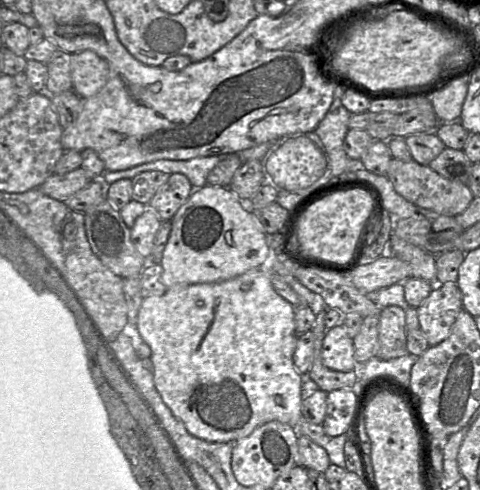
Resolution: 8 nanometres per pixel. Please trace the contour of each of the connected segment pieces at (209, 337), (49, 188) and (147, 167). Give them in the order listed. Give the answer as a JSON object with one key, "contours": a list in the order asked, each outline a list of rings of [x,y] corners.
{"contours":[[[[267,266],[248,271],[231,280],[217,283],[175,285],[168,288],[163,295],[149,296],[142,300],[137,314],[136,325],[143,341],[149,346],[151,355],[143,359],[142,364],[153,373],[154,385],[163,402],[193,436],[209,441],[233,444],[249,436],[257,427],[270,422],[279,421],[294,428],[299,435],[308,437],[317,445],[325,448],[330,437],[325,434],[322,424],[308,423],[302,417],[302,375],[293,363],[293,354],[298,335],[295,331],[295,307],[279,296],[272,285]]],[[[80,167],[64,175],[53,174],[38,188],[45,195],[65,202],[92,180],[91,176]]],[[[225,156],[199,157],[190,160],[157,160],[126,170],[106,171],[100,180],[108,186],[117,180],[132,179],[142,172],[155,170],[168,174],[183,174],[189,179],[192,186],[203,188],[207,185],[209,173]]]]}

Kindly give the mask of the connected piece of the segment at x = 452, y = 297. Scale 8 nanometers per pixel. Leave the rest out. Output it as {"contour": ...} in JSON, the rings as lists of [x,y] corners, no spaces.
{"contour":[[[456,283],[432,285],[429,296],[416,308],[419,325],[430,346],[444,341],[462,310],[462,294]]]}

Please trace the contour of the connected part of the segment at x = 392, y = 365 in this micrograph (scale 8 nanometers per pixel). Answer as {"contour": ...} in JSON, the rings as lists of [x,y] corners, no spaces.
{"contour":[[[407,353],[398,358],[383,360],[377,357],[374,357],[366,362],[356,362],[353,372],[357,376],[357,382],[354,387],[350,388],[356,394],[358,393],[362,398],[366,395],[368,390],[377,382],[382,380],[393,380],[396,381],[405,387],[410,388],[410,373],[413,365],[417,361],[419,356],[412,355]]]}

